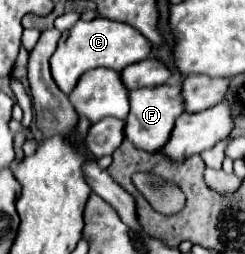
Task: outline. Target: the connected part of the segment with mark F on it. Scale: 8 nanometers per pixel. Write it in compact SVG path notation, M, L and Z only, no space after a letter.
M158 85L158 87L146 87L146 89L132 89L128 91L128 101L130 101L130 113L124 125L126 139L132 145L140 147L142 151L158 151L168 141L174 121L184 111L180 85Z

